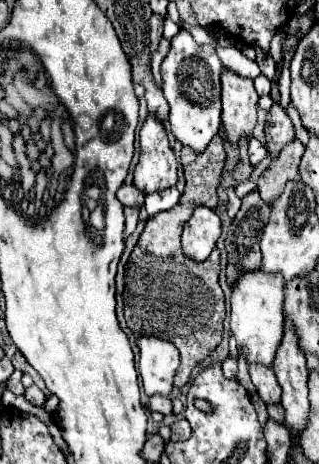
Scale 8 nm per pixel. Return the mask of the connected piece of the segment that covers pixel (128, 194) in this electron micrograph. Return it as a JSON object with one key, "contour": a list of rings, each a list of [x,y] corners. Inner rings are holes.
{"contour":[[[122,185],[116,197],[124,207],[144,207],[144,197],[134,185]]]}

